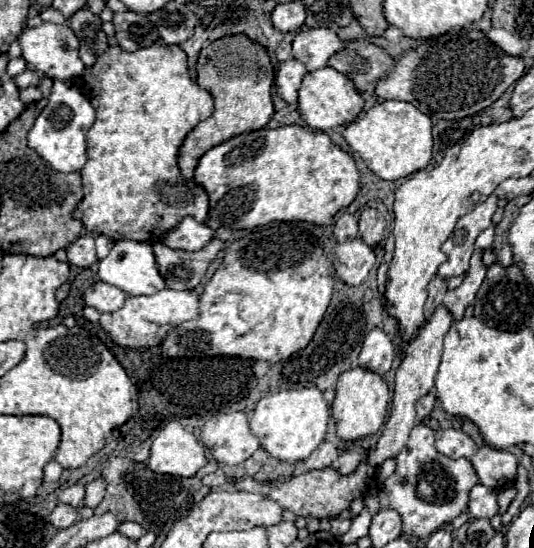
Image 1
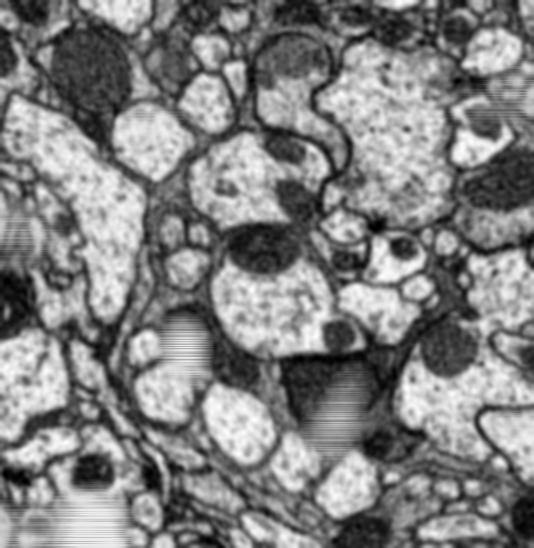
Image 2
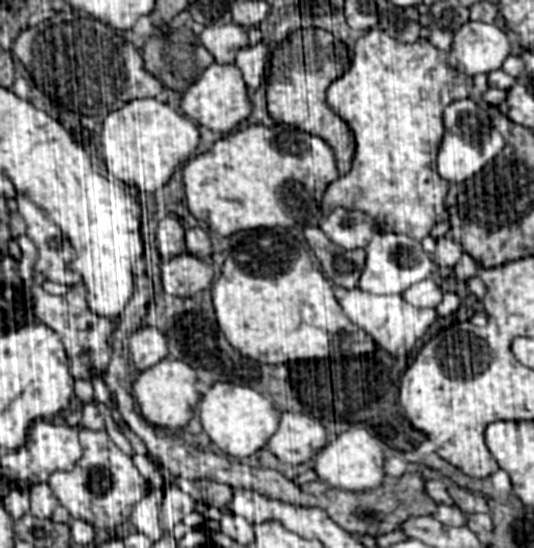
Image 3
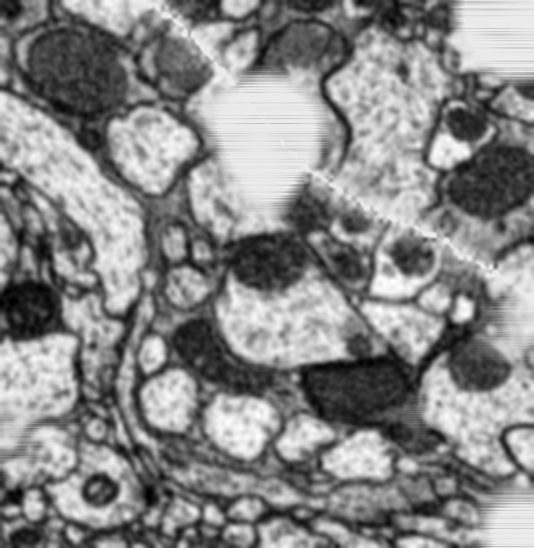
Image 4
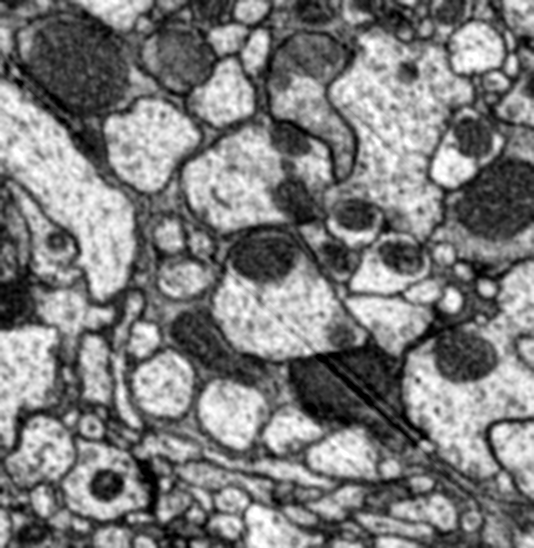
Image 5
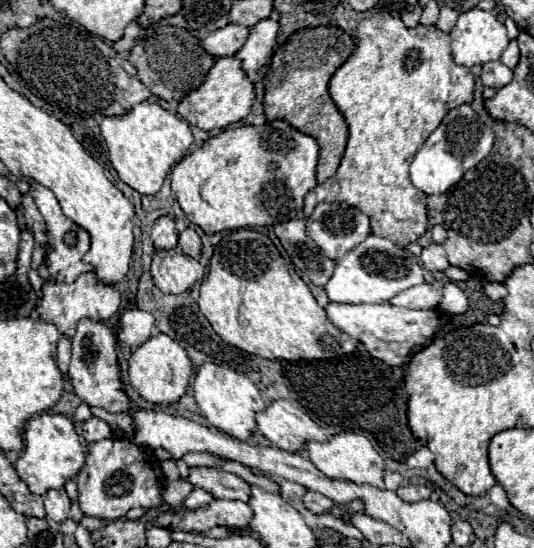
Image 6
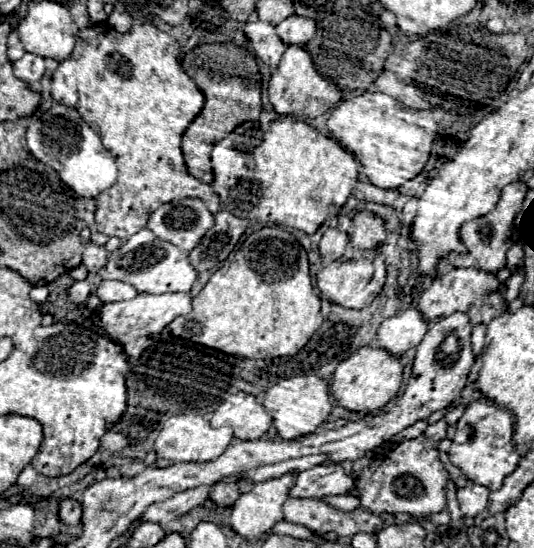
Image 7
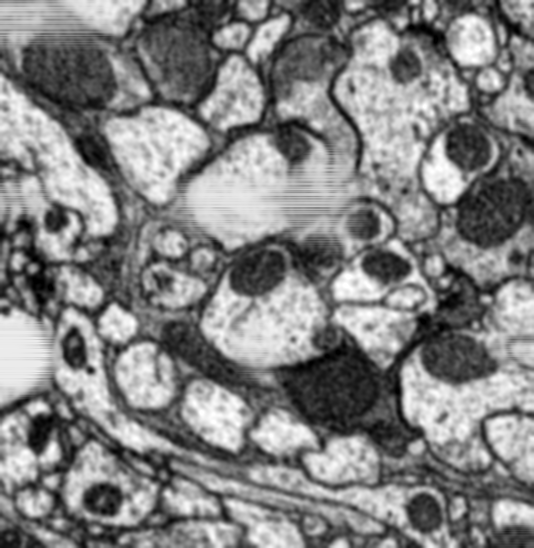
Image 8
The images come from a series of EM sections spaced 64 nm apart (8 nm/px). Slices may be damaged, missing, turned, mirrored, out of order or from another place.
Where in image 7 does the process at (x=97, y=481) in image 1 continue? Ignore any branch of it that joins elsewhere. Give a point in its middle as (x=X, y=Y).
(x=127, y=472)

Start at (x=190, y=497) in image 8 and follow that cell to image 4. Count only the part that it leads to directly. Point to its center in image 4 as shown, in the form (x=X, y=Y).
(x=249, y=509)

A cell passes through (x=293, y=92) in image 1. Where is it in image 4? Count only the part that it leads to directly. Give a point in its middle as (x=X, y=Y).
(x=243, y=52)

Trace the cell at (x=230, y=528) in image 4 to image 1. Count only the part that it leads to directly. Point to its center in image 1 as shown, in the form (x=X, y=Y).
(x=278, y=537)

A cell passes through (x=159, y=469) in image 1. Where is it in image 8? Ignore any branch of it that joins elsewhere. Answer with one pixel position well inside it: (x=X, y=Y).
(x=348, y=458)

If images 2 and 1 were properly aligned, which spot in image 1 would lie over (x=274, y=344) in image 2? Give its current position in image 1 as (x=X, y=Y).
(x=264, y=346)

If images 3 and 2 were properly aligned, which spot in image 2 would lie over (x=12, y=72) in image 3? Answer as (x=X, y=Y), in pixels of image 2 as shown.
(x=32, y=76)

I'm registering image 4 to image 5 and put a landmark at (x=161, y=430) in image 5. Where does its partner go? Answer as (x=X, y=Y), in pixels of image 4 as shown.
(x=164, y=441)

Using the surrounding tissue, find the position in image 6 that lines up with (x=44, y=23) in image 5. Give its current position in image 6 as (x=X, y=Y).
(x=29, y=28)

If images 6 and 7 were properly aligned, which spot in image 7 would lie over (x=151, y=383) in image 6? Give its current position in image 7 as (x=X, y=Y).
(x=375, y=395)

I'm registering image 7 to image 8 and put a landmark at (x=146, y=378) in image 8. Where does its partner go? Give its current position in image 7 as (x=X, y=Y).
(x=367, y=379)

